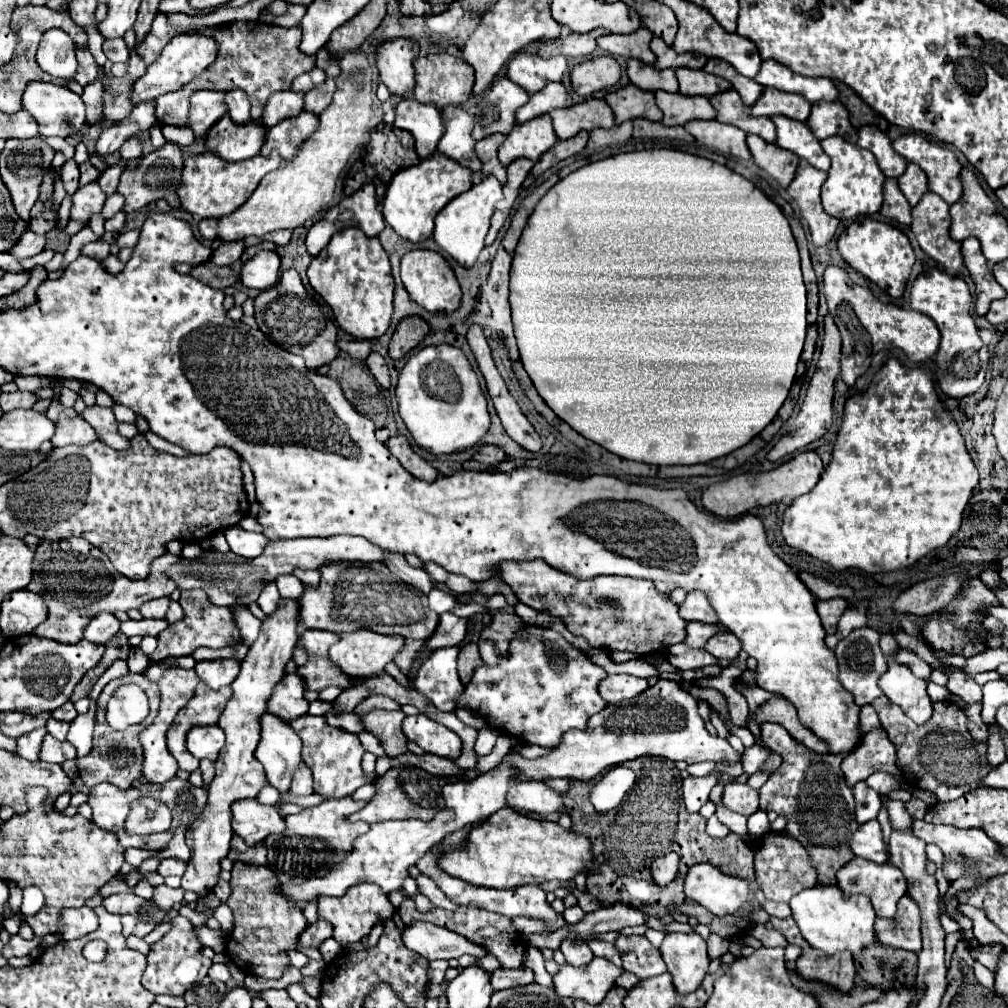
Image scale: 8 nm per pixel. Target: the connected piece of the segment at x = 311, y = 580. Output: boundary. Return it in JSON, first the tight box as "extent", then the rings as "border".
{"extent":[292,568,320,586],"border":[[[296,568],[292,572],[296,578],[300,578],[304,582],[304,586],[316,586],[320,582],[320,574],[318,570],[302,570],[302,568]]]}

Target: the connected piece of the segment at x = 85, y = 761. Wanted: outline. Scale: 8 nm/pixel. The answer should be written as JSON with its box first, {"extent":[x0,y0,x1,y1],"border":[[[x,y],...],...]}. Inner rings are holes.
{"extent":[76,673,160,788],"border":[[[142,673],[137,674],[136,679],[133,680],[116,680],[116,682],[110,682],[100,698],[98,698],[98,710],[96,710],[96,730],[94,730],[94,746],[90,750],[88,756],[84,758],[76,758],[78,762],[78,774],[80,778],[86,782],[86,786],[96,786],[100,782],[110,782],[110,784],[116,784],[116,786],[122,786],[122,788],[128,788],[136,778],[142,776],[142,748],[138,746],[138,730],[142,730],[142,726],[130,726],[128,730],[124,732],[116,732],[114,728],[110,728],[110,724],[106,722],[106,704],[108,704],[108,698],[112,696],[114,688],[120,686],[120,684],[136,683],[138,684],[148,696],[150,700],[150,714],[148,714],[148,722],[150,718],[154,718],[158,714],[158,704],[160,704],[160,694],[158,694],[158,686],[154,682],[150,682],[148,678]],[[98,736],[104,736],[102,740],[98,740]]]}

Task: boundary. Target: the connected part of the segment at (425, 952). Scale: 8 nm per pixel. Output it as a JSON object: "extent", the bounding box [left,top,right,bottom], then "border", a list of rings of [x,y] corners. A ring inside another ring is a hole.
{"extent":[402,922,486,960],"border":[[[412,922],[402,930],[402,942],[424,956],[426,960],[450,960],[460,958],[462,954],[470,954],[476,958],[486,956],[480,946],[466,942],[466,938],[454,934],[452,930],[440,928],[430,922]]]}

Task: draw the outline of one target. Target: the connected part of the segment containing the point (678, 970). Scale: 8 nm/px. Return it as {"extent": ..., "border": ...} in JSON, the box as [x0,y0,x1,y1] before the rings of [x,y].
{"extent":[660,932,708,994],"border":[[[696,932],[666,934],[660,946],[662,958],[672,974],[672,984],[680,994],[694,992],[708,972],[706,942]]]}

